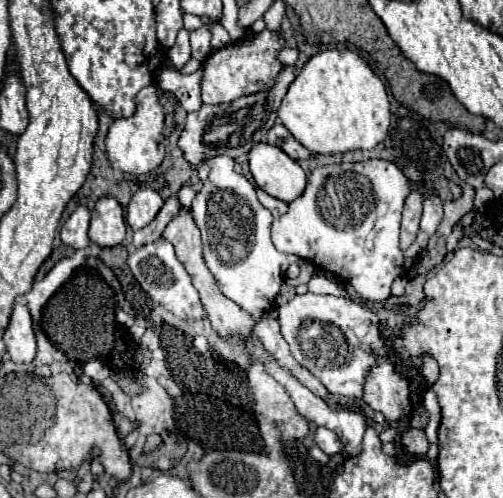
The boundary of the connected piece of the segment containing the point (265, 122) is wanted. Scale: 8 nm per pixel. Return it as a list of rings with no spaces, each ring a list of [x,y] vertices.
[[[288,65],[282,69],[282,73],[276,79],[276,85],[270,91],[248,95],[232,103],[202,105],[200,111],[188,113],[186,127],[182,129],[182,135],[178,139],[178,147],[184,153],[184,159],[192,165],[192,169],[198,169],[202,163],[218,155],[228,155],[234,159],[246,155],[256,143],[266,139],[266,133],[272,129],[276,121],[276,111],[282,103],[282,97],[286,95],[288,85],[292,81],[294,81],[294,67]]]

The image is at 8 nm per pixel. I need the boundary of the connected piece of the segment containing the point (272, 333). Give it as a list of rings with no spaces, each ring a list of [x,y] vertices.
[[[262,317],[256,325],[254,325],[254,331],[252,335],[262,343],[264,351],[274,359],[278,361],[278,365],[282,369],[286,369],[292,377],[296,377],[304,387],[308,387],[314,395],[318,395],[320,399],[326,399],[328,397],[328,391],[326,387],[308,371],[304,369],[288,351],[288,345],[280,333],[280,325],[276,319],[270,319],[270,317]]]

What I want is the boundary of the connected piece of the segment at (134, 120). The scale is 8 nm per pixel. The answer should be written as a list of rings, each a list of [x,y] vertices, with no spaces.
[[[150,85],[136,95],[136,113],[130,119],[116,119],[110,125],[106,137],[106,153],[110,165],[118,171],[132,173],[132,175],[142,175],[156,169],[164,159],[164,153],[160,149],[162,133],[164,133],[164,107],[160,103],[156,87]]]

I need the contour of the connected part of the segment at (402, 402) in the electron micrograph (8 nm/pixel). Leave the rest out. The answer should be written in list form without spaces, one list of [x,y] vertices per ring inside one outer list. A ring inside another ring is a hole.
[[[374,355],[376,357],[376,365],[368,371],[366,379],[364,379],[364,395],[362,395],[362,401],[368,403],[374,411],[380,411],[384,413],[384,417],[388,421],[398,421],[404,413],[408,413],[412,407],[410,407],[410,387],[404,379],[400,379],[398,373],[394,373],[394,367],[388,359],[380,357],[380,355]]]

